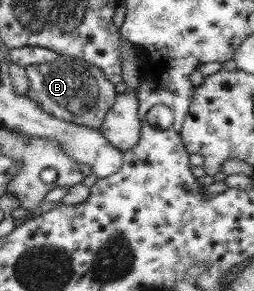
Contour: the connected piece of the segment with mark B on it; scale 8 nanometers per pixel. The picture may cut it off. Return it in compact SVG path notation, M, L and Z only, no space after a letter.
M58 55L56 60L28 65L24 70L29 82L26 96L39 104L45 113L59 121L98 129L117 97L115 85L107 80L100 69L82 58Z

